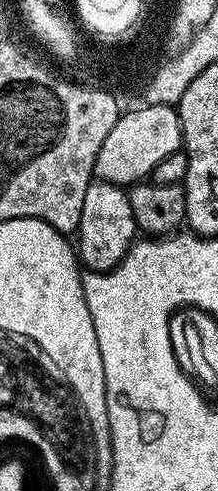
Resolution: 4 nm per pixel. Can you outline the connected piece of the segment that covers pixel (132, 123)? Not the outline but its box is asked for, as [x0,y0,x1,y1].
[95,105,183,187]

